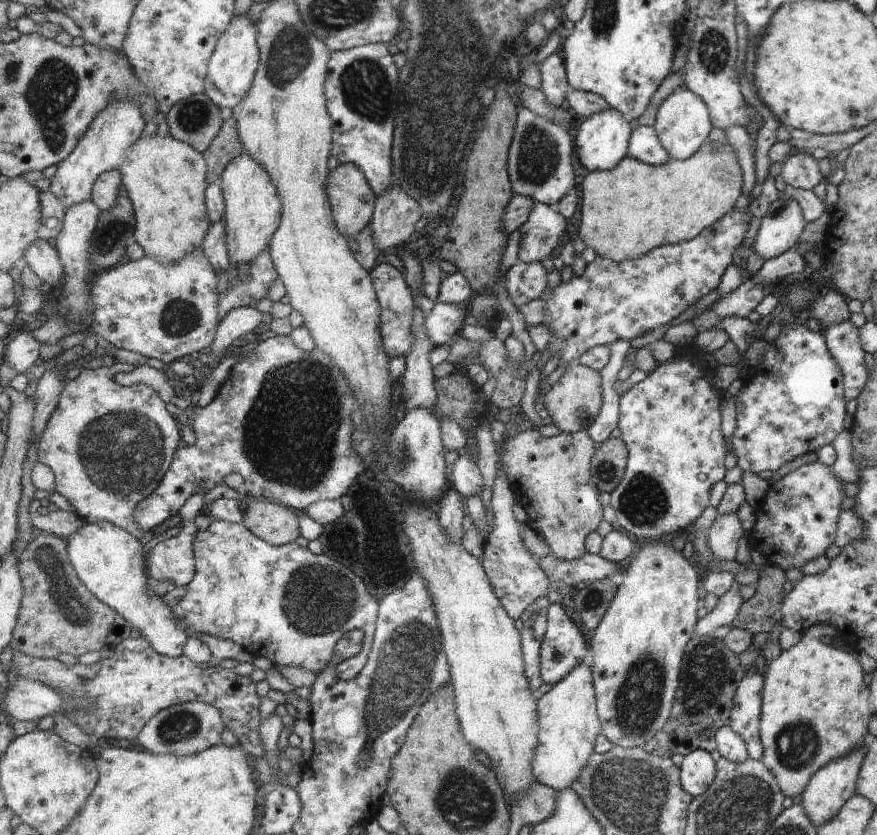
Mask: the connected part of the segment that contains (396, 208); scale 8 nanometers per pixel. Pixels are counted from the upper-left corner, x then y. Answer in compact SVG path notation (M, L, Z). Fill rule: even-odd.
M395 184L388 194L379 196L376 214L369 226L374 230L376 248L386 252L401 244L408 244L422 218L420 202L412 198L400 184Z

